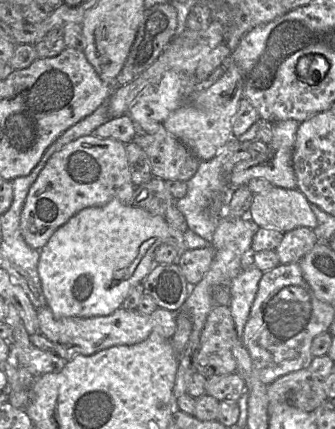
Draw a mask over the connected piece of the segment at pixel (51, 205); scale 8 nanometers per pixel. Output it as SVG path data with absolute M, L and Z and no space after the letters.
M93 134L80 137L55 152L32 184L21 212L22 236L31 248L40 251L55 231L81 210L113 199L133 205L135 190L126 144Z

